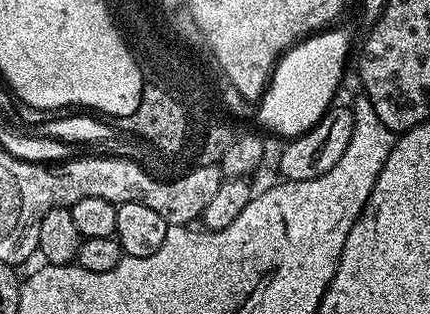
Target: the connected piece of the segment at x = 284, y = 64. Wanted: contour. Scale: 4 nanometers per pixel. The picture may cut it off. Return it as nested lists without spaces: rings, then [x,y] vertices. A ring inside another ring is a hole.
[[[339,26],[310,35],[286,50],[274,66],[263,95],[265,109],[259,118],[264,126],[282,139],[292,140],[317,124],[334,103],[350,50],[351,32]]]

